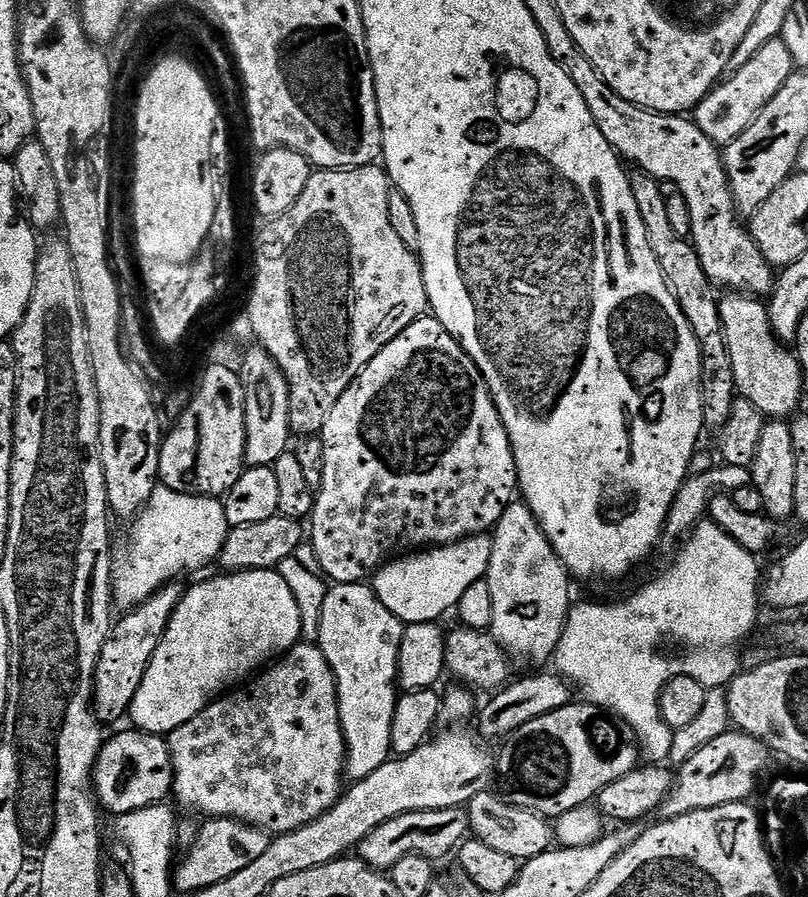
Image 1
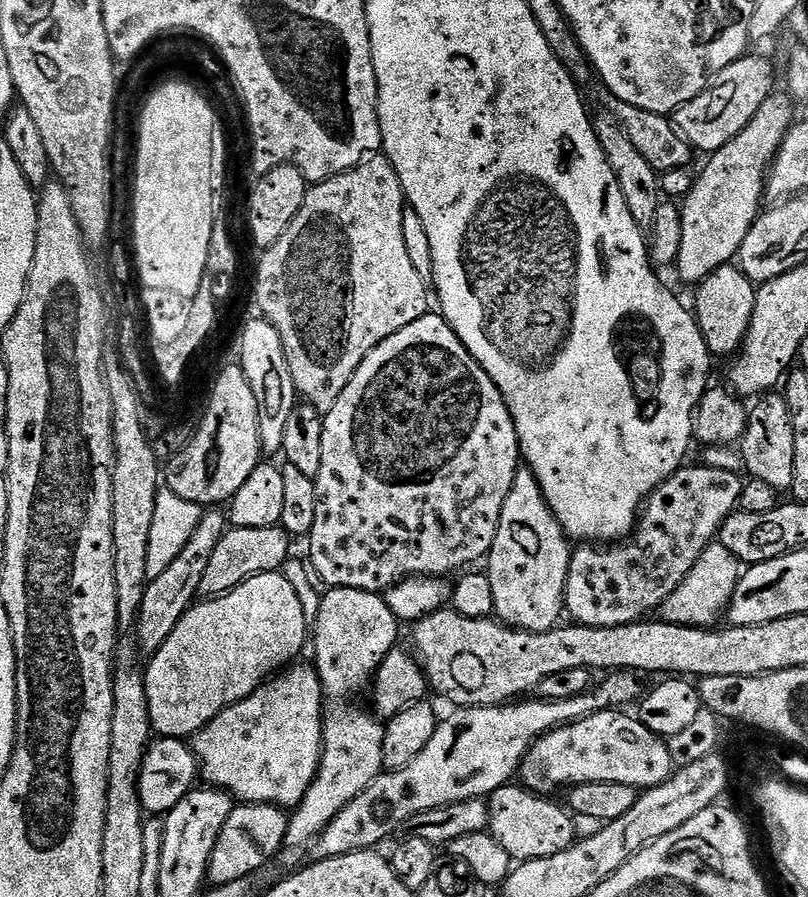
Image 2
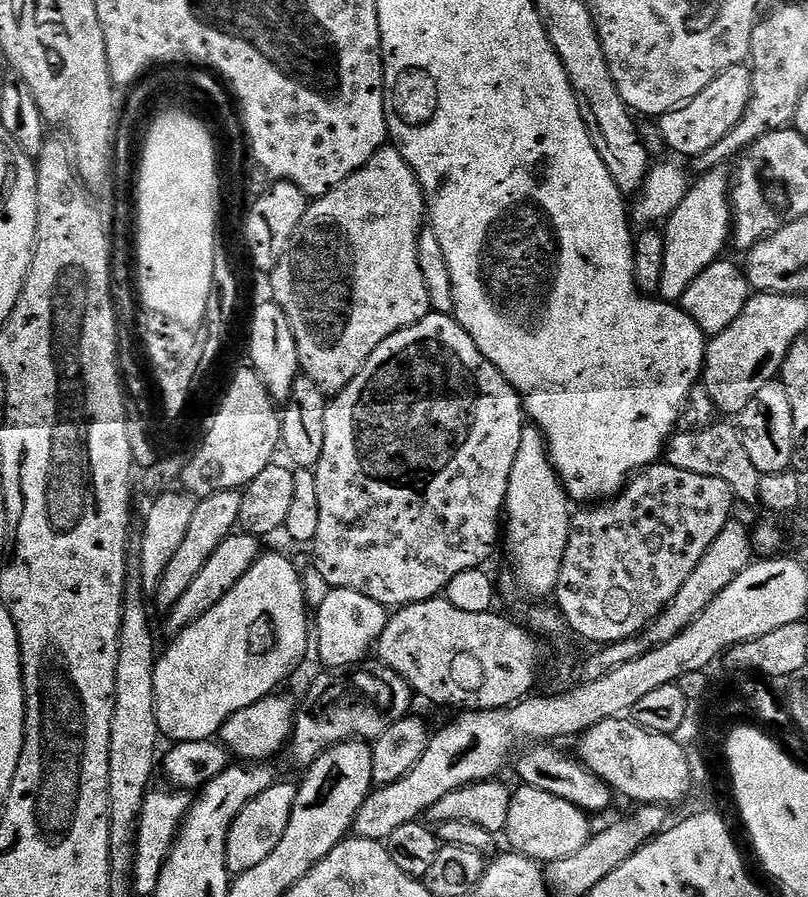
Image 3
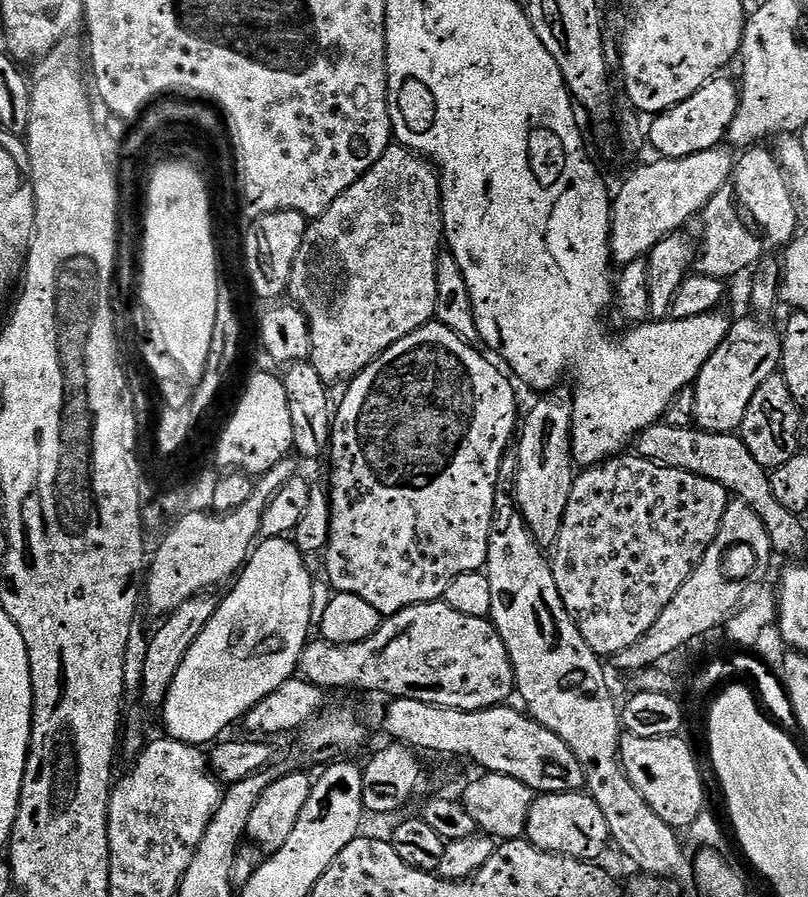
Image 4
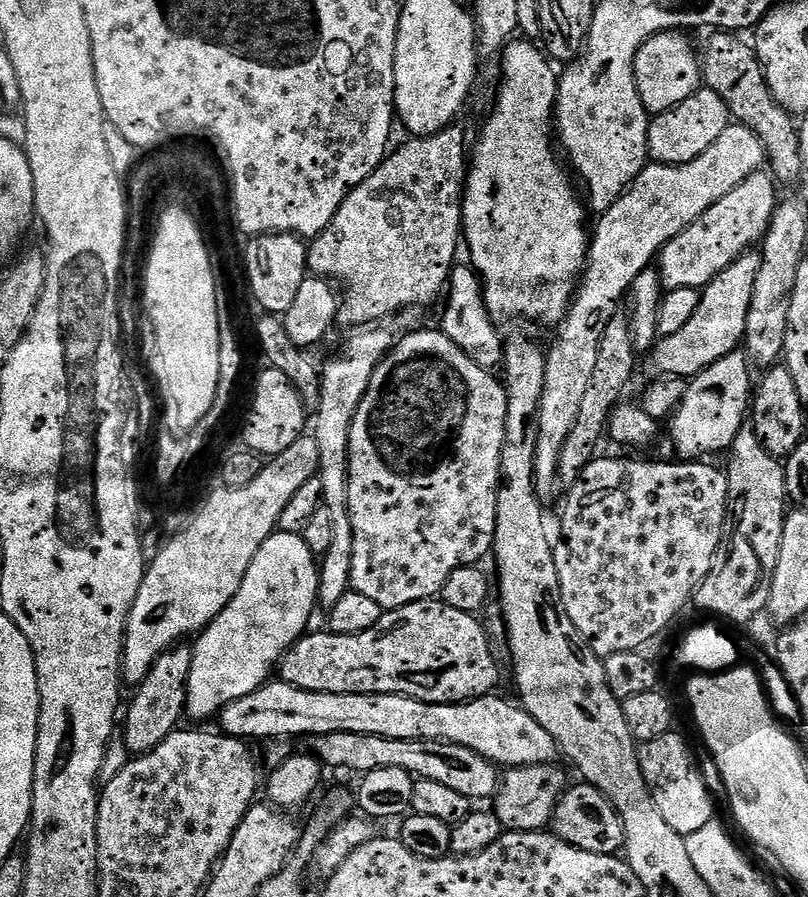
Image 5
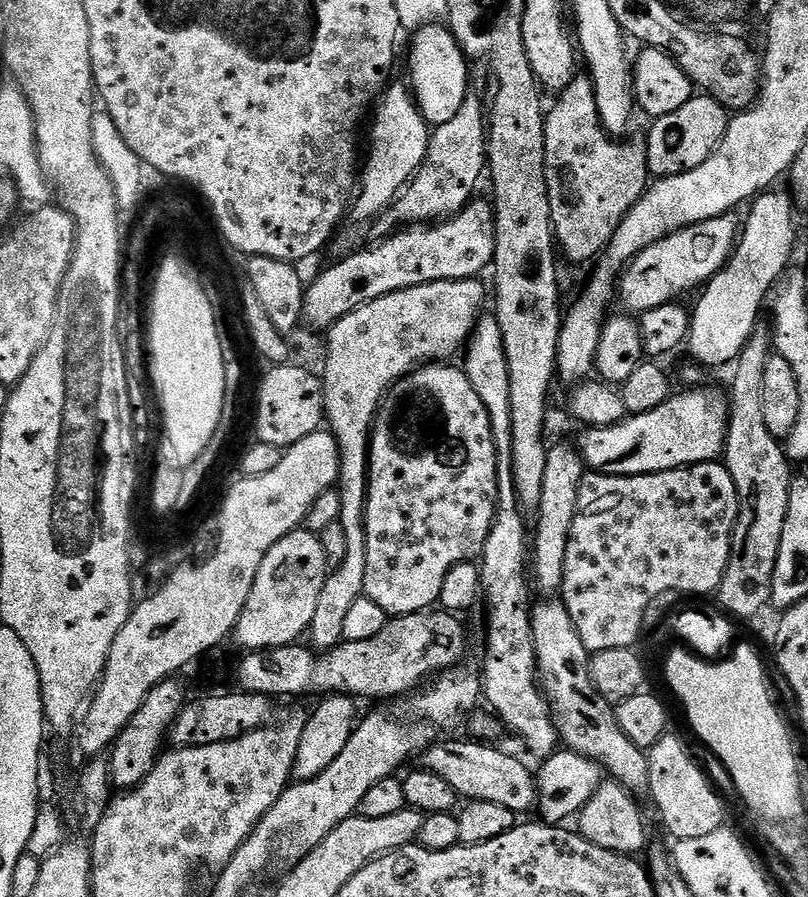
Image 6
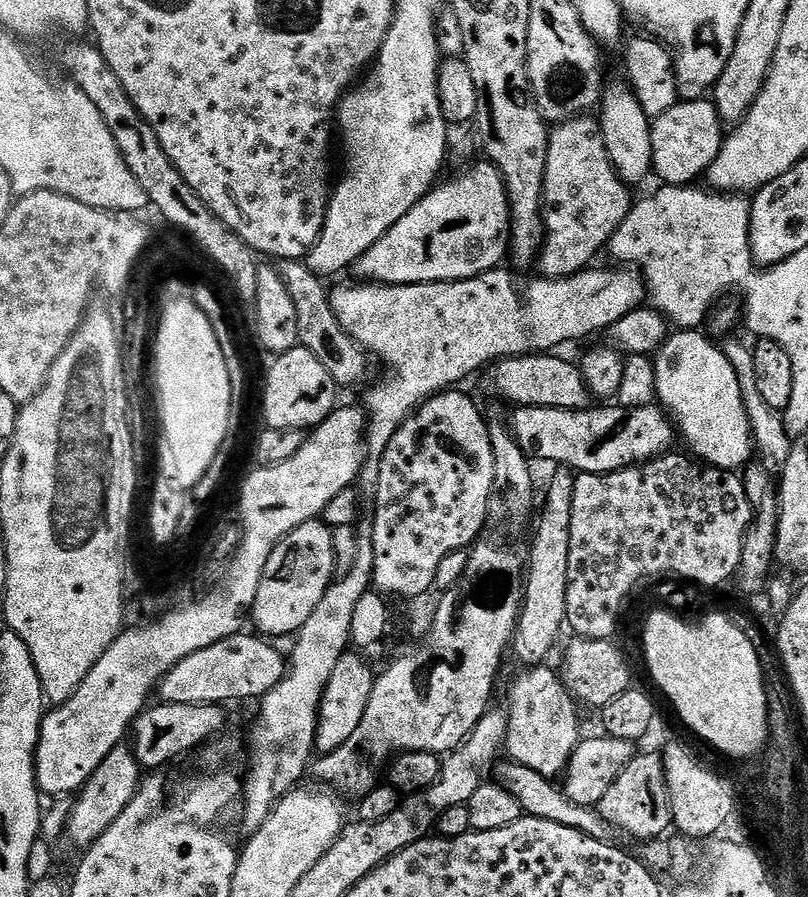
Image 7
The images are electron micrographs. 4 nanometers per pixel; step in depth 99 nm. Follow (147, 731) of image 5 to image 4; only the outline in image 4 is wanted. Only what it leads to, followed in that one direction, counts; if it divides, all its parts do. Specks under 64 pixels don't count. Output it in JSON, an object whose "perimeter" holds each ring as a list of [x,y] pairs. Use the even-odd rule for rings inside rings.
{"perimeter":[[[201,594],[182,602],[182,606],[178,606],[178,610],[169,612],[157,623],[160,625],[157,626],[156,633],[154,631],[151,633],[148,640],[146,664],[143,667],[141,686],[143,703],[146,702],[150,707],[156,709],[163,705],[172,675],[178,670],[178,666],[182,666],[182,662],[186,658],[186,650],[190,650],[190,646],[194,646],[194,638],[198,638],[198,634],[202,634],[206,622],[210,622],[210,618],[215,614],[217,603],[217,597],[212,597],[212,594]]]}

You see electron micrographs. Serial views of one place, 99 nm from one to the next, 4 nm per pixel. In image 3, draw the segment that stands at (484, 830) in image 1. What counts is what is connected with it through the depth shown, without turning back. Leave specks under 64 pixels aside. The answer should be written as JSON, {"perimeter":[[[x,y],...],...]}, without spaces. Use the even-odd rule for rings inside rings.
{"perimeter":[[[527,786],[517,789],[512,792],[510,812],[506,814],[504,827],[506,837],[508,836],[507,847],[511,851],[550,865],[556,860],[570,858],[570,854],[578,854],[578,850],[586,846],[586,842],[594,834],[594,827],[588,821],[591,820],[589,813],[583,812],[572,802],[566,802],[566,798],[546,794],[546,790]]]}

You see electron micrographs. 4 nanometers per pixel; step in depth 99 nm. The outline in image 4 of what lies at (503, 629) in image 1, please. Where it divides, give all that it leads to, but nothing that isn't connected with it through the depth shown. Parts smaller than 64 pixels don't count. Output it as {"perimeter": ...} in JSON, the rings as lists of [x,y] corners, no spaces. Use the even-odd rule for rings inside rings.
{"perimeter":[[[540,398],[540,401],[533,406],[528,412],[528,417],[523,417],[522,427],[518,432],[518,444],[520,440],[520,448],[515,451],[518,458],[518,474],[516,475],[516,504],[520,508],[520,513],[524,515],[524,520],[528,523],[528,529],[534,534],[534,538],[539,540],[541,545],[548,546],[556,541],[562,526],[562,518],[566,514],[566,502],[570,502],[570,490],[572,489],[572,481],[574,479],[574,461],[572,458],[572,406],[567,399],[564,400],[544,400],[548,398]]]}

